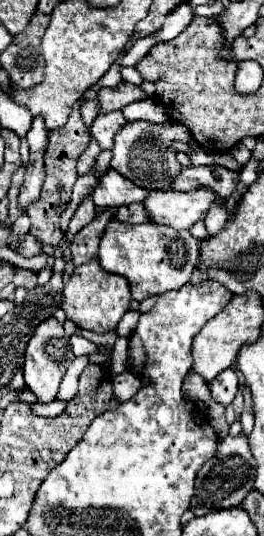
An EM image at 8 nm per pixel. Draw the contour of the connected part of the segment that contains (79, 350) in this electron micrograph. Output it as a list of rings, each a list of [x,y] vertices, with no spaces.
[[[72,335],[72,337],[70,337],[70,347],[72,347],[72,353],[74,353],[76,357],[88,355],[88,353],[106,353],[106,355],[112,353],[112,351],[100,351],[92,341],[88,341],[88,339],[80,337],[80,335]]]

